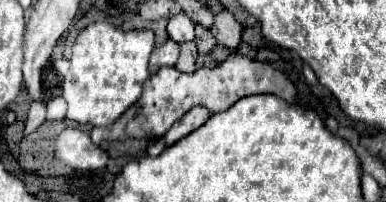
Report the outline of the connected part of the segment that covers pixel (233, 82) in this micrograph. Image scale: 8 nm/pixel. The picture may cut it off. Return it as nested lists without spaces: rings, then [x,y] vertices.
[[[240,54],[228,56],[222,64],[214,68],[200,68],[194,74],[182,74],[176,68],[160,68],[156,74],[150,74],[144,82],[144,92],[140,100],[124,112],[114,124],[104,128],[92,128],[92,140],[100,144],[102,140],[126,140],[126,138],[162,138],[170,126],[182,118],[194,106],[206,106],[212,114],[228,110],[236,100],[252,94],[278,94],[286,102],[296,98],[294,84],[272,64],[256,62]]]

